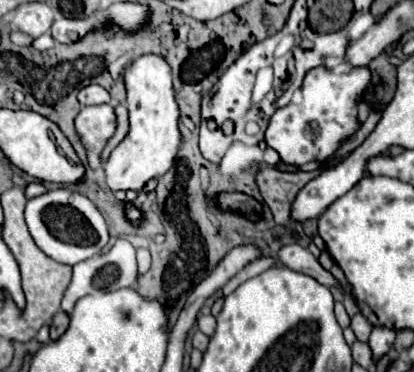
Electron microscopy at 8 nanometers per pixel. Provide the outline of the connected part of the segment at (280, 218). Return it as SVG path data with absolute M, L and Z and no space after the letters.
M262 165L256 173L256 185L262 195L262 203L270 209L274 221L278 225L290 223L290 205L296 197L296 193L318 173L324 169L316 169L310 173L286 173L270 165Z

